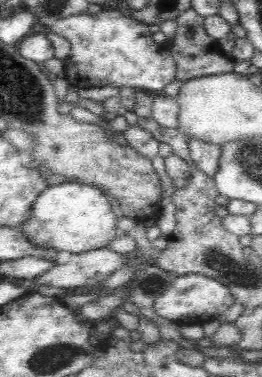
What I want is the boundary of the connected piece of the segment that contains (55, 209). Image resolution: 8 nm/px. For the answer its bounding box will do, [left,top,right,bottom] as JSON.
[18,181,120,254]

